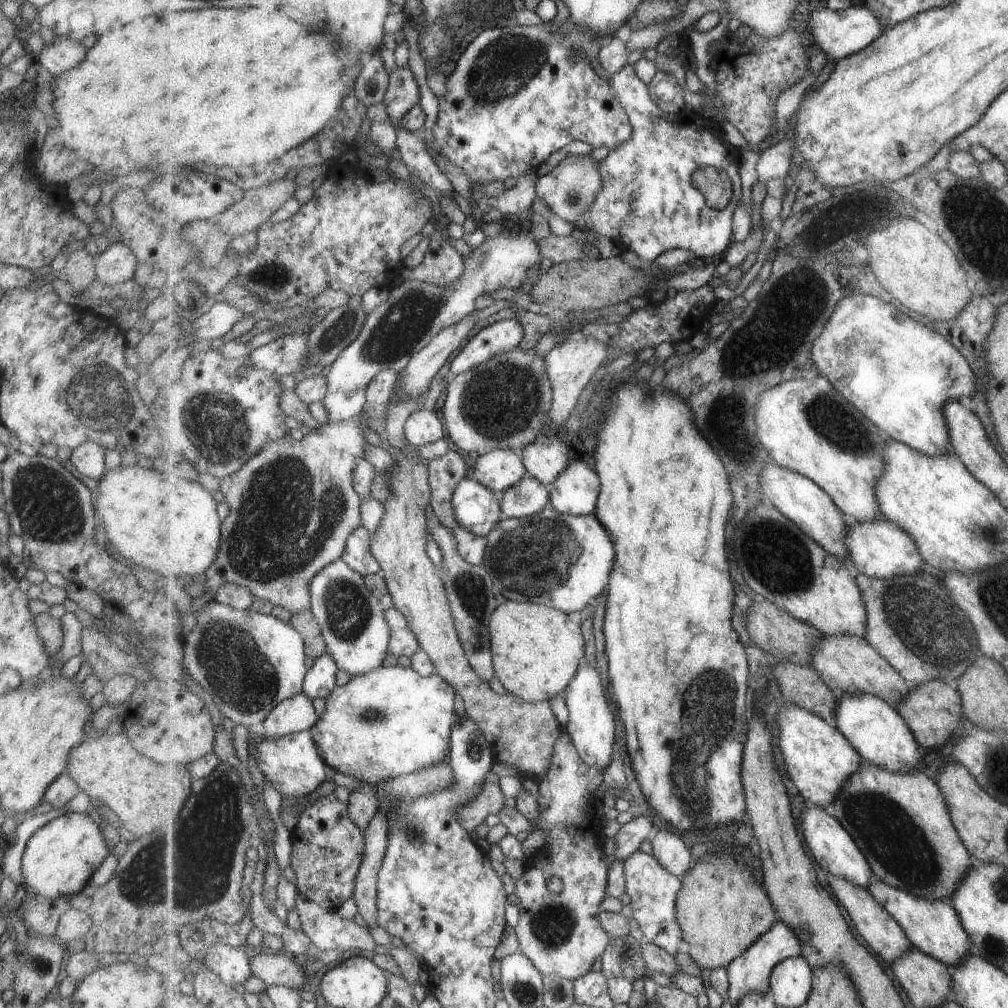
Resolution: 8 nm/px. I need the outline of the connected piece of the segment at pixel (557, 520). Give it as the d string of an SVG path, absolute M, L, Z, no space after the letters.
M549 505L540 513L527 518L505 517L501 519L487 537L489 546L485 555L485 568L492 574L495 584L502 592L504 598L509 601L537 603L561 609L562 611L565 610L565 612L571 614L571 612L577 612L577 610L581 611L581 608L587 610L589 606L593 604L591 600L597 598L597 596L609 586L609 576L611 576L613 564L615 564L615 556L617 556L617 552L615 552L615 544L613 544L609 532L607 532L606 526L599 520L596 513L581 516L563 514L561 511L555 510L555 507Z

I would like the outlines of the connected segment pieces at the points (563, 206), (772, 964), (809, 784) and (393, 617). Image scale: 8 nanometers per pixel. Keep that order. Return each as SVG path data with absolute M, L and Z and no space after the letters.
M568 154L554 169L536 180L537 194L550 206L551 212L571 223L578 221L592 207L603 187L600 162L589 154Z
M777 922L768 933L762 934L743 954L740 954L728 966L730 978L730 1000L731 1003L736 1002L736 1006L746 994L753 991L770 994L770 986L772 985L772 972L776 966L789 957L802 954L802 942L798 934L785 922Z
M786 702L777 715L781 732L778 744L787 771L796 788L807 800L811 800L811 804L830 809L865 759L835 723L803 707L791 708L789 704L792 703Z
M397 608L386 610L386 619L392 628L392 637L388 652L398 656L412 657L421 649L420 640L413 632L408 618Z

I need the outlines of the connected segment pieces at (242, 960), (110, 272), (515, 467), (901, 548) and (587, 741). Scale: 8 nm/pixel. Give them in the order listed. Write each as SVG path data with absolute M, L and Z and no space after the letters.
M214 944L203 960L203 966L213 969L219 976L232 987L243 984L252 976L251 961L245 950L238 947Z
M119 241L111 243L95 257L95 279L101 284L115 286L131 279L138 263L130 248Z
M495 449L479 455L473 467L472 478L502 494L527 476L527 473L524 458L515 450Z
M884 518L882 521L856 522L848 533L846 542L851 560L857 565L860 573L876 579L890 579L901 575L922 573L924 558L916 540L899 525Z
M586 660L580 664L573 680L567 686L563 697L569 710L568 723L565 730L569 731L573 742L581 758L592 767L599 767L603 772L611 764L613 744L615 744L615 732L617 732L617 720L609 706L609 700L605 696L603 680L596 667L590 666Z

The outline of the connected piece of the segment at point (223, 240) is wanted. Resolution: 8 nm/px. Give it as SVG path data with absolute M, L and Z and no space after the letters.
M217 219L191 221L183 229L183 234L185 239L193 240L193 246L198 246L207 267L217 266L232 242Z

